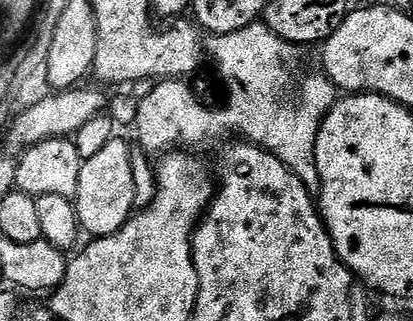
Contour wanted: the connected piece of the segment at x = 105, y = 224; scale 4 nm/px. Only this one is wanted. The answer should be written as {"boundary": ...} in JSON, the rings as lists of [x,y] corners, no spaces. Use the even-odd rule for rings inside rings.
{"boundary":[[[116,138],[103,146],[93,158],[82,161],[80,186],[76,186],[74,209],[78,211],[78,222],[87,237],[97,238],[116,234],[134,215],[131,145]]]}

